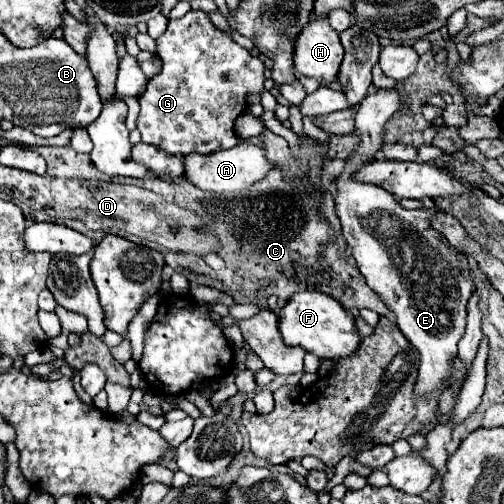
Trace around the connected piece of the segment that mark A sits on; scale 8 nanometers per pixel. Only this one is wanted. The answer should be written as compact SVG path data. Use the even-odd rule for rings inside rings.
M239 142L233 148L217 148L205 156L185 156L185 176L201 190L207 192L243 192L261 180L273 166L265 160L265 150L257 148L255 144Z

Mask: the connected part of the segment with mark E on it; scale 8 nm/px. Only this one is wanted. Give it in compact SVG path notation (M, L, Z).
M395 88L387 90L371 90L369 96L359 104L359 112L355 118L355 132L361 136L359 150L347 160L343 174L337 178L337 196L335 196L335 210L343 226L343 236L349 244L351 256L357 262L359 272L365 276L369 288L381 296L385 306L397 316L397 326L405 338L419 350L421 354L421 368L419 380L415 386L417 394L427 394L433 390L443 388L443 378L451 372L451 358L457 354L457 342L465 334L465 316L467 316L467 300L471 298L475 286L467 266L467 256L449 244L445 236L441 236L433 226L431 218L437 208L421 208L421 210L407 210L403 208L389 192L377 188L373 184L361 184L351 180L353 172L381 148L381 134L385 122L401 108L401 98Z

